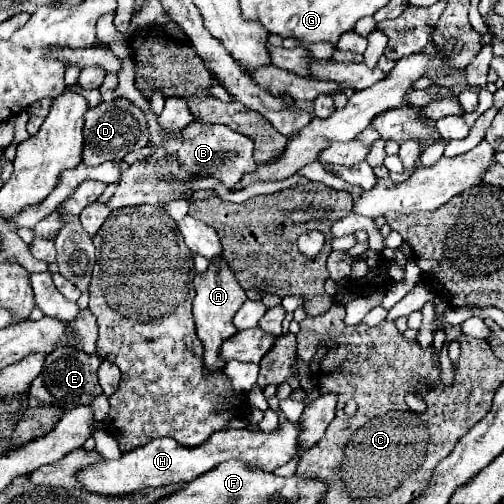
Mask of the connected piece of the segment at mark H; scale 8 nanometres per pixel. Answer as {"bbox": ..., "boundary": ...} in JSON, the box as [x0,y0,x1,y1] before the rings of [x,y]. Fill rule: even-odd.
{"bbox":[78,421,300,493],"boundary":[[[284,421],[274,431],[250,431],[250,429],[222,429],[212,433],[212,437],[202,443],[200,447],[182,447],[172,439],[154,439],[148,445],[124,453],[116,461],[100,461],[82,469],[78,473],[80,483],[90,493],[136,493],[146,487],[162,487],[172,483],[186,483],[194,481],[196,477],[204,475],[206,471],[214,469],[216,465],[228,459],[242,459],[250,465],[264,465],[264,469],[274,471],[280,465],[286,465],[298,451],[300,443],[300,421]]]}

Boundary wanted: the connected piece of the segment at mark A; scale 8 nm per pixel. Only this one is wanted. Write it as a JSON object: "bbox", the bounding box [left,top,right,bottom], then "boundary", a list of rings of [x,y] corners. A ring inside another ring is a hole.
{"bbox":[194,265,246,373],"boundary":[[[224,265],[224,269],[220,269],[220,273],[216,273],[212,267],[208,267],[206,273],[196,275],[194,279],[194,287],[196,287],[196,299],[194,299],[194,321],[196,321],[196,333],[198,339],[204,345],[204,367],[210,373],[218,373],[224,371],[226,361],[220,357],[220,345],[230,339],[232,335],[238,333],[238,329],[232,323],[232,317],[238,313],[238,309],[244,305],[246,301],[246,293],[244,289],[238,285],[238,281],[234,279],[234,273],[228,265]]]}

